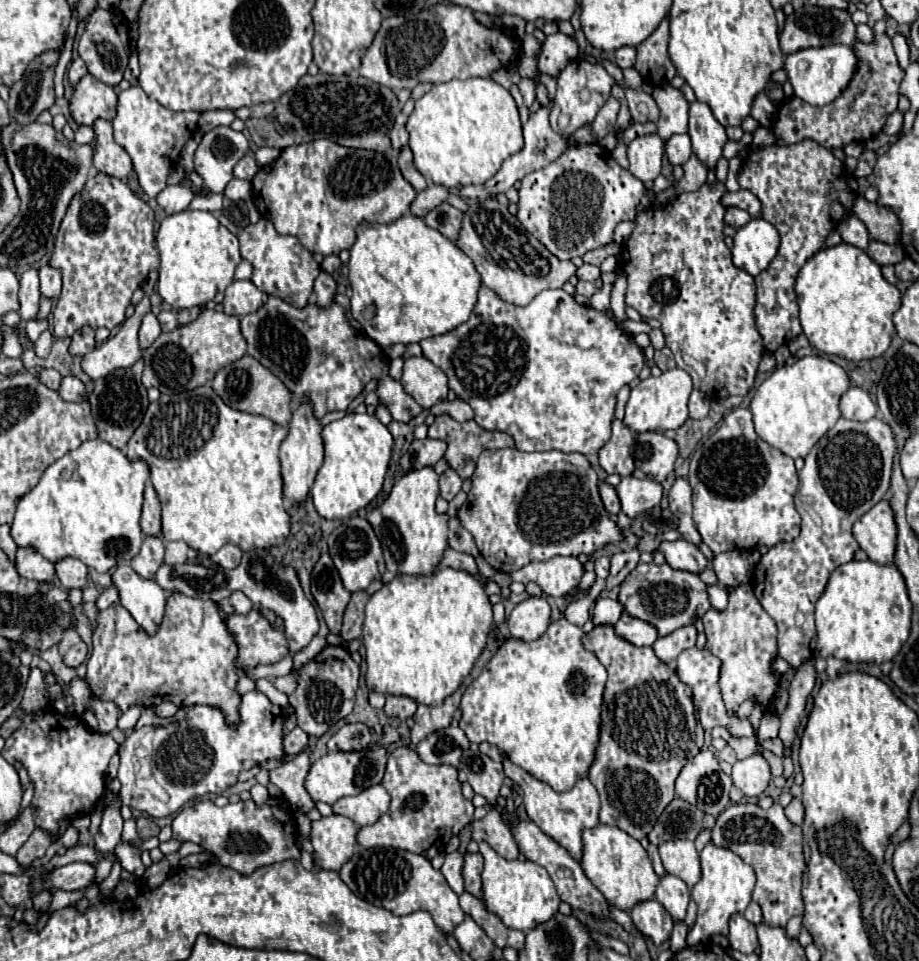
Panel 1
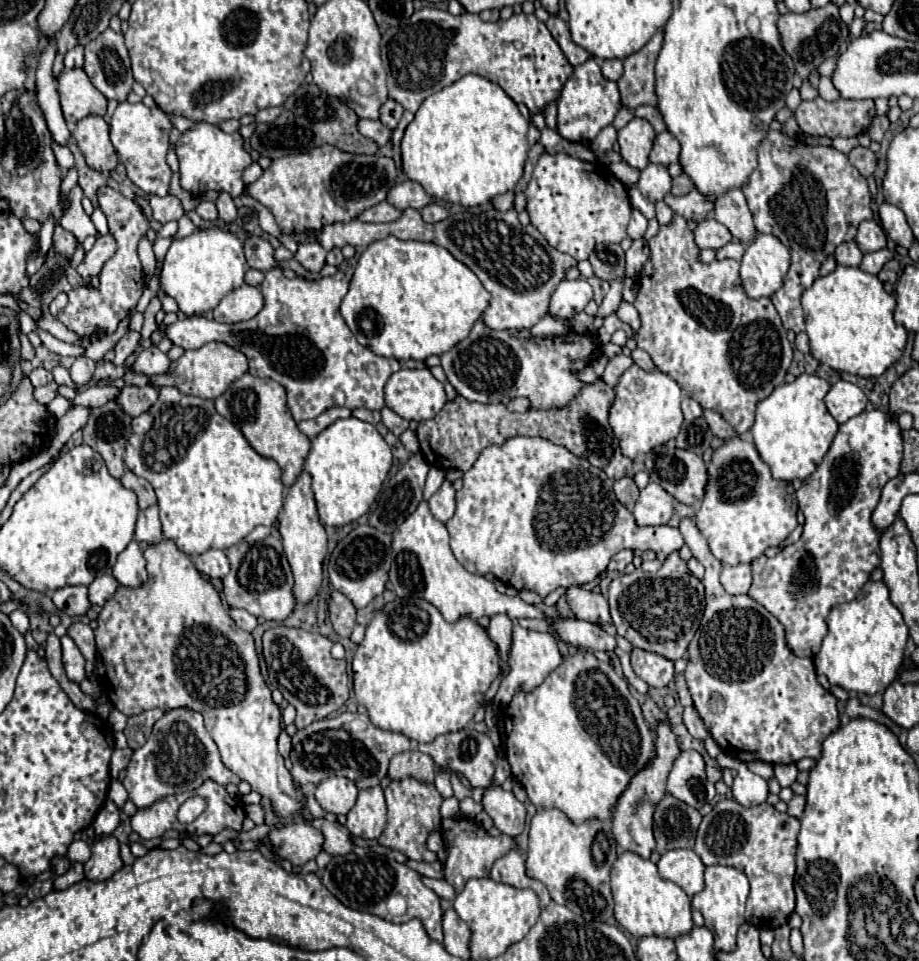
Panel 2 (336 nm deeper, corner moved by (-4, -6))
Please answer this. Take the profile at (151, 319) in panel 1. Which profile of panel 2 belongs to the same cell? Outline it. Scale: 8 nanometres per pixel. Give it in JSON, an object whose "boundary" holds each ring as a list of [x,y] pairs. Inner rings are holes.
{"boundary":[[[151,346],[151,348],[145,348],[137,360],[135,360],[135,370],[137,372],[143,372],[147,376],[155,376],[155,374],[163,374],[169,370],[169,358],[167,354],[163,354],[157,346]]]}

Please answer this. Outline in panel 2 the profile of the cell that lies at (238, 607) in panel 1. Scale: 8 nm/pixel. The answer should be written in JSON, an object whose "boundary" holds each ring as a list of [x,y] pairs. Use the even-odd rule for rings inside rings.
{"boundary":[[[233,608],[231,612],[231,618],[235,620],[235,624],[239,624],[239,628],[247,630],[247,632],[253,632],[253,628],[257,626],[257,618],[253,614],[249,614],[247,610],[241,610],[241,608]]]}

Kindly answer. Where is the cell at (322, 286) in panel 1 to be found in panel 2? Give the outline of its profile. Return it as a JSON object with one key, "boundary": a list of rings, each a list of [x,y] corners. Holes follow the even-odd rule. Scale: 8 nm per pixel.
{"boundary":[[[313,242],[313,244],[301,244],[299,250],[295,252],[295,260],[307,272],[313,272],[313,274],[321,272],[321,268],[325,266],[325,256],[327,256],[325,248],[321,244],[317,244],[317,242]]]}

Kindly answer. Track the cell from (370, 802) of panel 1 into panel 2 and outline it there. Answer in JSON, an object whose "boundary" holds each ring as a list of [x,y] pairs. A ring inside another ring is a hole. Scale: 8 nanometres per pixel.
{"boundary":[[[381,786],[365,788],[359,792],[357,804],[347,812],[345,826],[353,836],[363,840],[377,840],[387,822],[387,806]]]}

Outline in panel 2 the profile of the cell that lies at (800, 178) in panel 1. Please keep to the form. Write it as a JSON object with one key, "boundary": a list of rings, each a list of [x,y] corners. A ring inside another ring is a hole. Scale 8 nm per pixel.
{"boundary":[[[771,130],[767,138],[759,146],[759,166],[749,176],[747,184],[743,184],[743,194],[747,198],[749,210],[755,220],[757,232],[777,236],[791,250],[791,266],[783,280],[783,286],[771,296],[773,306],[777,308],[781,322],[787,330],[795,334],[805,330],[803,310],[801,310],[801,294],[813,284],[819,276],[821,262],[835,252],[835,248],[843,242],[849,242],[857,234],[857,226],[863,220],[873,218],[871,210],[871,192],[867,180],[859,174],[859,170],[849,162],[849,158],[837,152],[831,146],[807,146],[801,144],[779,130]]]}

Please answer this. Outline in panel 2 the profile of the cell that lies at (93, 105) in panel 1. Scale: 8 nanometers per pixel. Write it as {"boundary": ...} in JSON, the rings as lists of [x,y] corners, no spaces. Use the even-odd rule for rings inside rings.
{"boundary":[[[83,68],[61,72],[57,78],[57,92],[67,122],[79,122],[89,114],[105,116],[107,112],[107,98],[91,84]]]}

